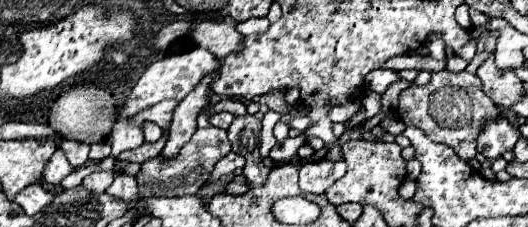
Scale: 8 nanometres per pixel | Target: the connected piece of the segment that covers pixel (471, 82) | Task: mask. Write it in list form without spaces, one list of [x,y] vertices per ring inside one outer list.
[[[441,70],[431,76],[425,86],[409,86],[399,94],[401,108],[397,110],[405,124],[421,128],[433,142],[447,144],[463,160],[471,160],[477,154],[475,140],[483,130],[483,124],[499,118],[495,102],[483,92],[483,84],[469,72],[451,74]]]

